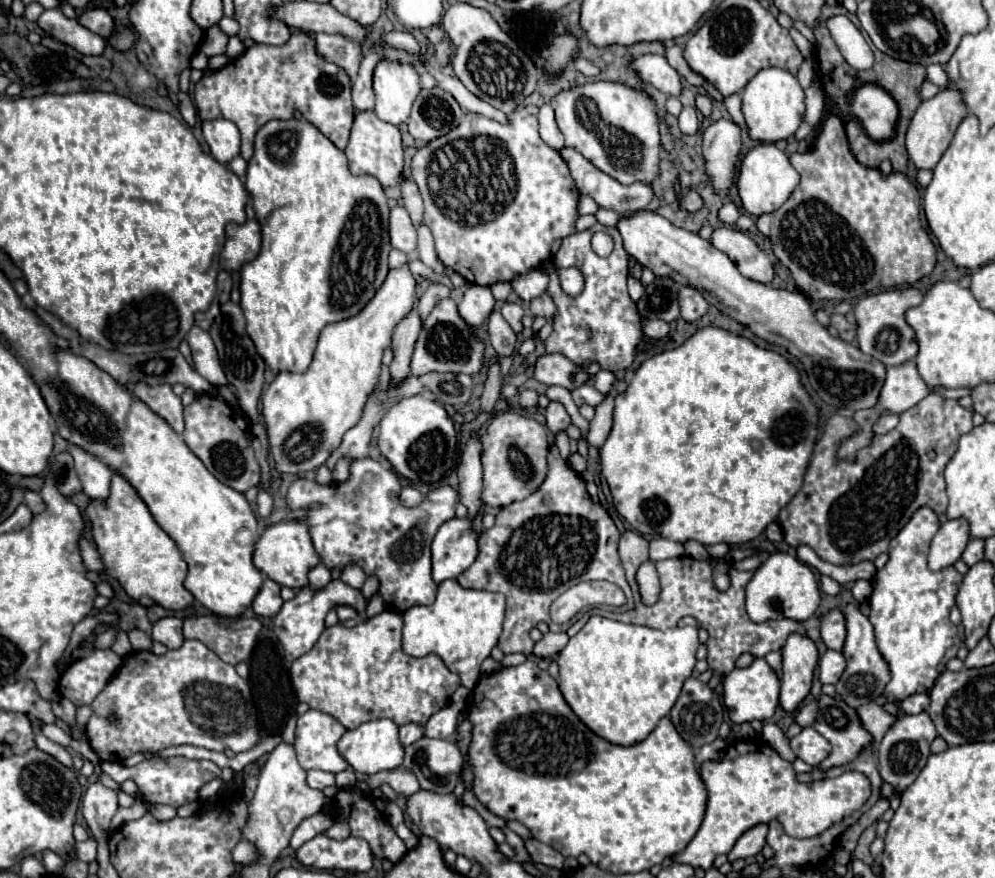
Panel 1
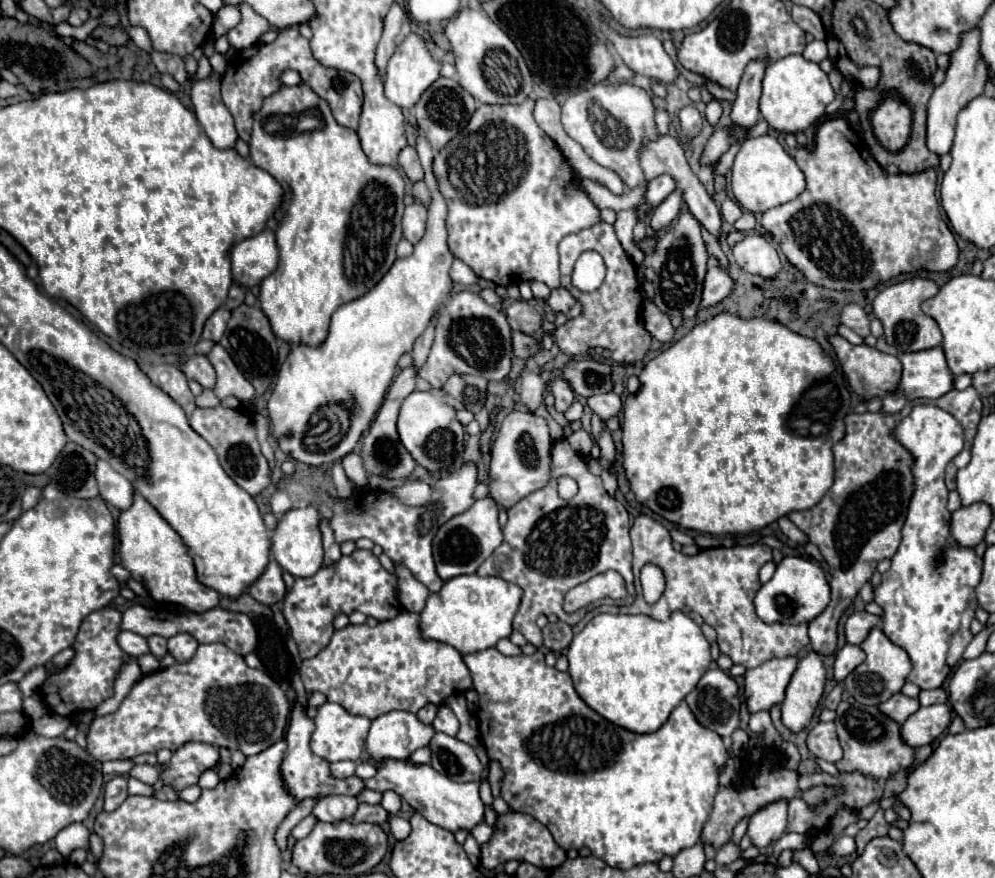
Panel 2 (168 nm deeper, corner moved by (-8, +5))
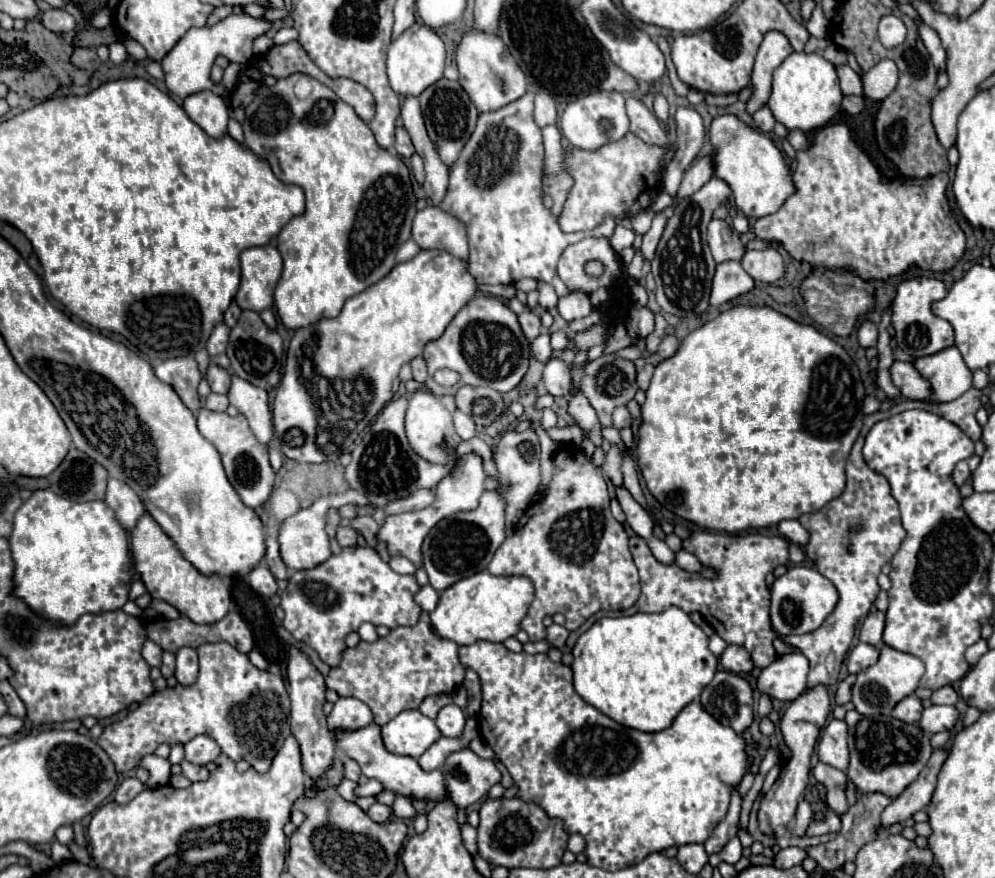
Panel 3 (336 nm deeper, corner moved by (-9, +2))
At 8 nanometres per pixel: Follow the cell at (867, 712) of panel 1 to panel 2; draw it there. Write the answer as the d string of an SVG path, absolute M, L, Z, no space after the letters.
M893 694L887 702L883 702L879 706L879 710L883 714L887 714L889 718L893 718L895 722L903 724L913 712L919 710L919 700L917 698L909 698L905 694Z

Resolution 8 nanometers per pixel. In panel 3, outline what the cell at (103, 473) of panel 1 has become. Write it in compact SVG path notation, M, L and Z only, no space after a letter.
M108 479L108 489L106 489L106 499L104 499L116 513L116 519L124 529L134 529L136 521L144 513L144 505L140 497L124 483L118 479Z

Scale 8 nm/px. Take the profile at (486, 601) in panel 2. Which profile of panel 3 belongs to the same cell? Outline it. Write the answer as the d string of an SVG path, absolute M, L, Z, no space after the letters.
M488 571L460 579L440 593L436 609L430 613L434 631L456 645L472 645L476 641L502 643L520 631L522 615L526 615L534 597L534 587L526 577L496 577Z

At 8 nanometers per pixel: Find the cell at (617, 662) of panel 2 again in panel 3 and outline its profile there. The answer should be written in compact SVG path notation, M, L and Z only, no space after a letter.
M670 607L662 613L604 617L580 635L572 649L572 655L574 687L578 695L616 723L646 733L656 733L670 727L680 709L694 701L712 681L718 667L718 659L708 649L706 633L678 607Z

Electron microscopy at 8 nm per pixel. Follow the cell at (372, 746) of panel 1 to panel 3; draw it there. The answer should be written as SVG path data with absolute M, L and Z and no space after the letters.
M418 709L402 711L382 727L384 747L396 755L418 759L436 739L440 739L436 723Z

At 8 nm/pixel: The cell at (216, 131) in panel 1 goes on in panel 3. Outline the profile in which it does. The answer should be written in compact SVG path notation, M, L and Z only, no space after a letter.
M200 91L200 93L188 95L184 99L184 111L210 137L222 139L226 135L230 117L228 117L228 105L220 95L212 91Z

